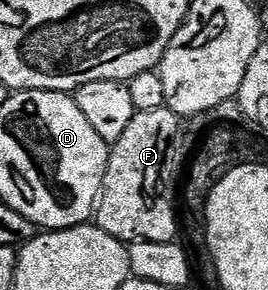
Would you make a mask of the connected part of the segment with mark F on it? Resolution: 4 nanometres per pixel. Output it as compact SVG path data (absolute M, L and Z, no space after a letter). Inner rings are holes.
M168 109L143 110L135 113L132 124L124 128L124 136L113 143L108 168L102 185L102 197L96 207L96 224L113 238L124 243L172 242L179 236L178 218L174 215L174 181L179 181L187 161L186 138L182 135L183 123L177 114Z

